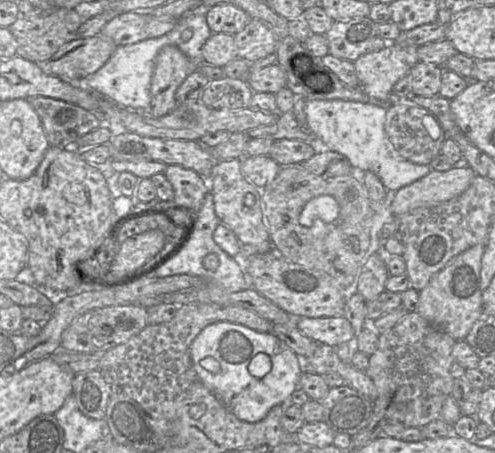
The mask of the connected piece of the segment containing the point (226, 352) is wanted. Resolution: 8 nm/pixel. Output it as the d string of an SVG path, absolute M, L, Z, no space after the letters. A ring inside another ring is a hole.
M218 321L206 326L191 345L193 368L205 385L241 421L256 423L263 420L270 410L290 401L293 392L299 387L303 373L303 360L276 335L258 332L241 324ZM259 353L270 356L272 369L263 378L254 377L249 372L249 364ZM206 357L216 359L220 371L212 373L201 365Z

